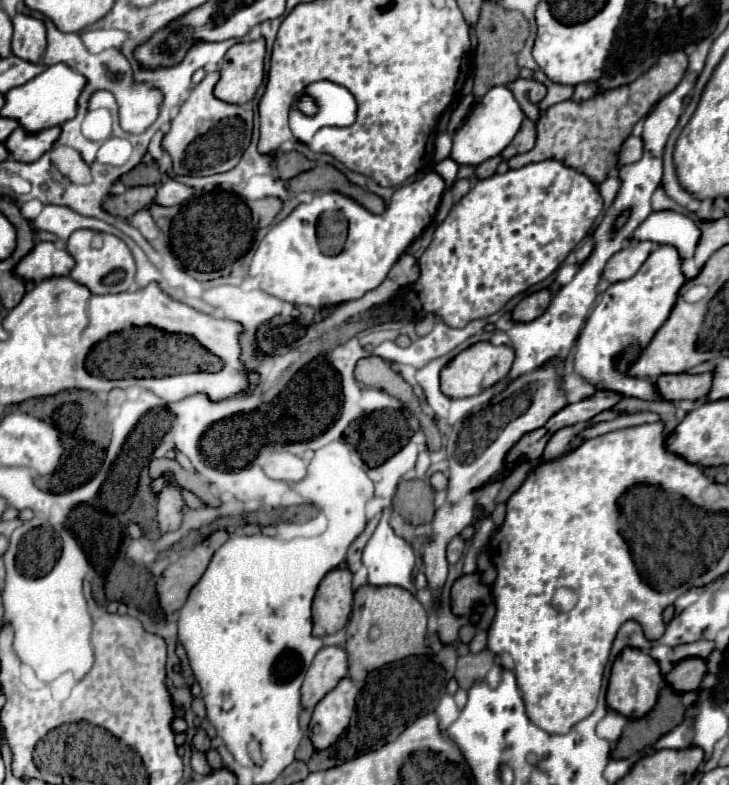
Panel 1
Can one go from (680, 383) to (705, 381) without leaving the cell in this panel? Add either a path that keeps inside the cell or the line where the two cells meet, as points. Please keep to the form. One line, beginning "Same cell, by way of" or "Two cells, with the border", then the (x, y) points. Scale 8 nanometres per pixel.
Same cell, by way of (692, 380)

